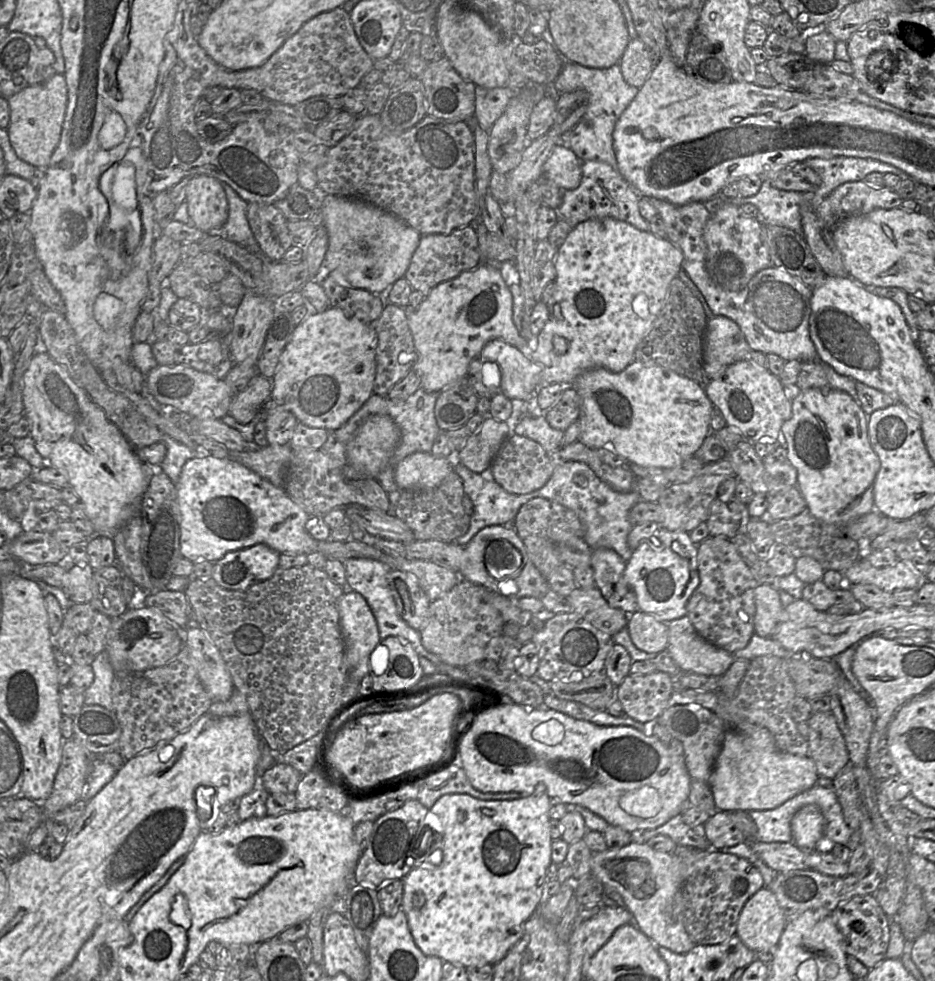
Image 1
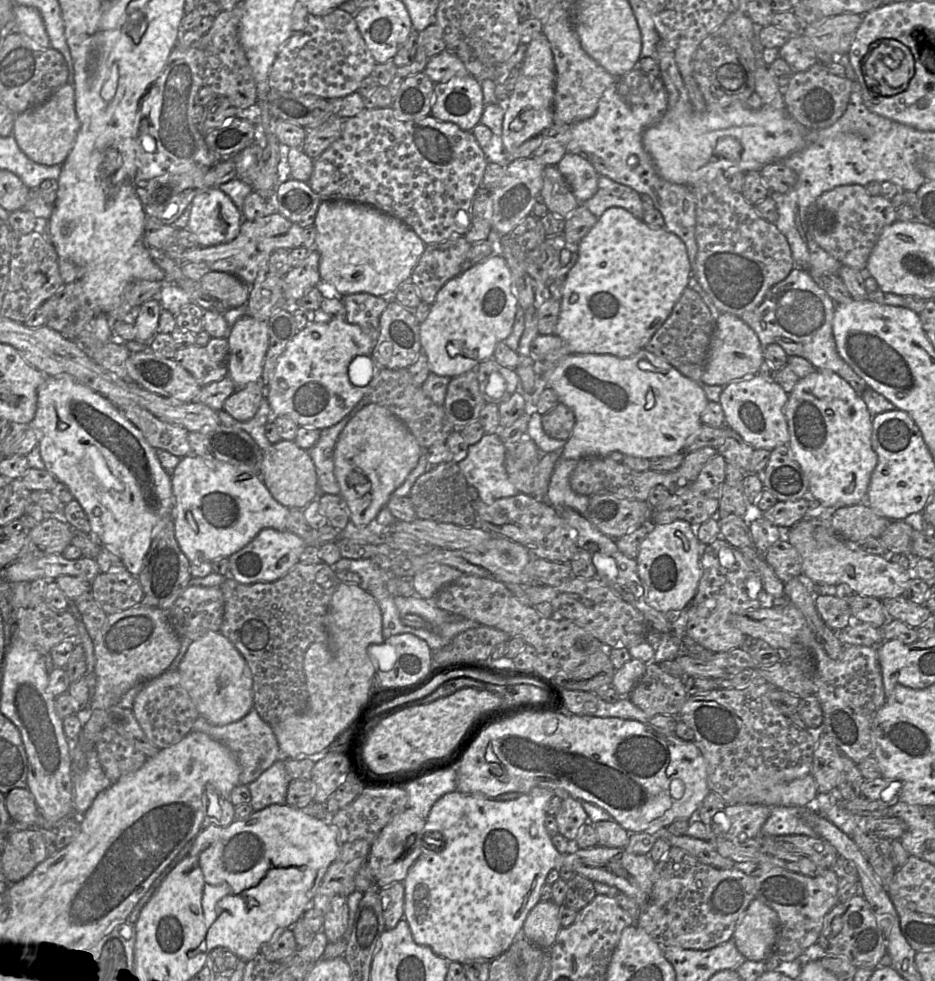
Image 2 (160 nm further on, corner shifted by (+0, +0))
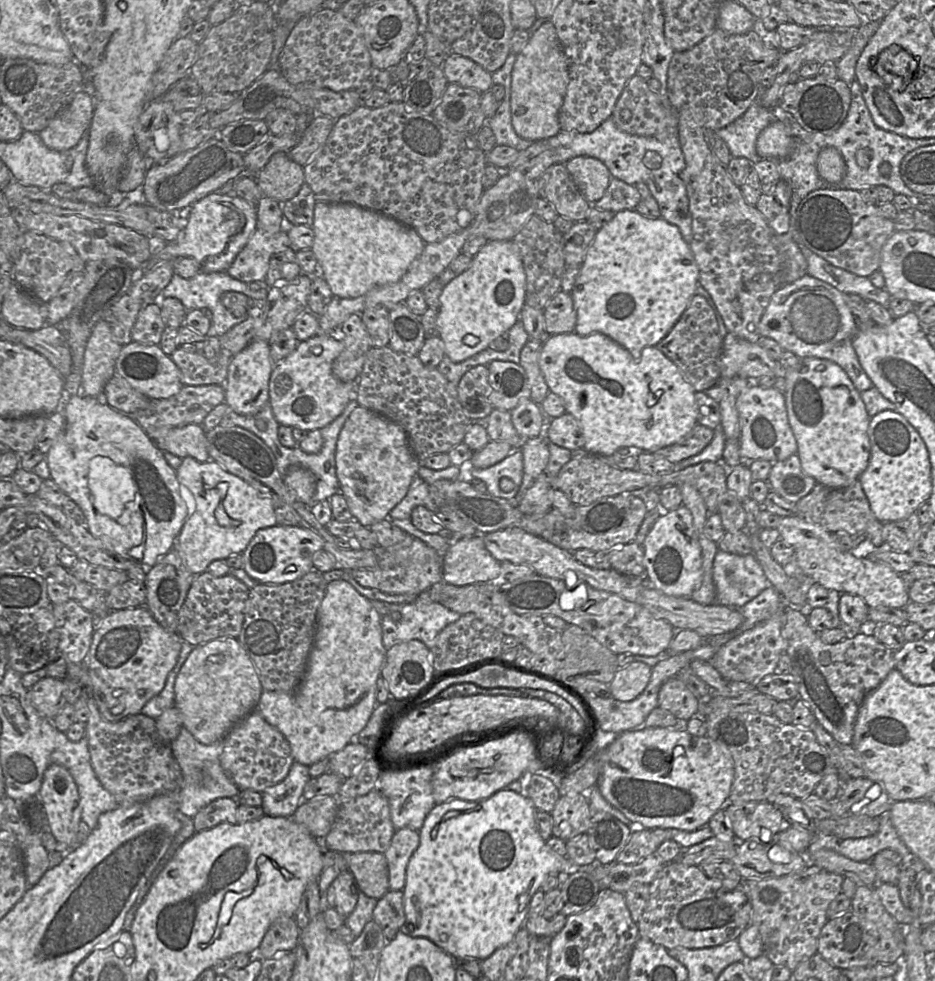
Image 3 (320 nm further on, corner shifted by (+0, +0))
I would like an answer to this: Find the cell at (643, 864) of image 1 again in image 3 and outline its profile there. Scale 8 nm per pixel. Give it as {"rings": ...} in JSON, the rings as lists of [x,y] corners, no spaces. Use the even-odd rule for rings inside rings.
{"rings":[[[502,789],[489,798],[478,801],[451,799],[436,804],[427,815],[422,828],[419,830],[420,843],[410,858],[406,870],[404,892],[405,924],[401,931],[411,937],[425,937],[455,958],[477,958],[484,960],[498,948],[510,942],[518,930],[524,926],[532,897],[541,888],[542,883],[550,873],[571,872],[574,865],[567,856],[554,852],[540,836],[535,818],[536,808],[527,795],[522,795],[509,789]]]}

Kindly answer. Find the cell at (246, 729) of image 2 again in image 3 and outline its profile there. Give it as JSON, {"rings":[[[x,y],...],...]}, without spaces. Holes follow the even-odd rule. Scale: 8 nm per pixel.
{"rings":[[[183,726],[177,738],[170,743],[170,746],[183,775],[181,789],[179,790],[180,812],[193,819],[199,810],[217,799],[237,798],[241,790],[227,776],[220,763],[223,741],[209,745],[203,744]]]}

